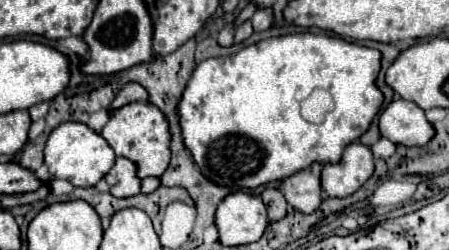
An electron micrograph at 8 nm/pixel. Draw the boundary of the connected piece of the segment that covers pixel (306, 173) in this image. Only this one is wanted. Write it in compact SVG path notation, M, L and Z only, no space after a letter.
M312 164L310 168L288 176L286 180L282 180L280 190L294 210L302 214L316 212L322 202L320 164Z

